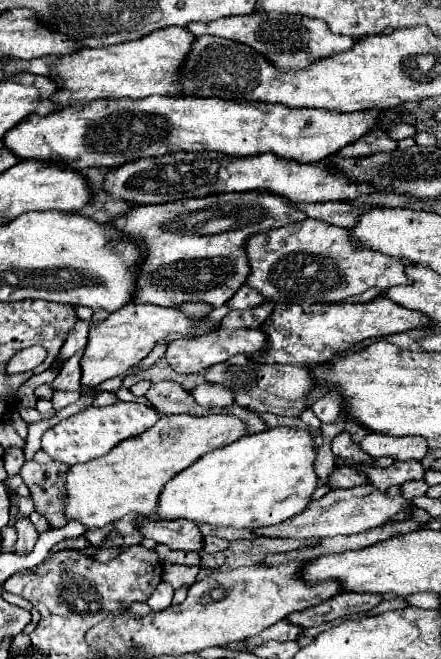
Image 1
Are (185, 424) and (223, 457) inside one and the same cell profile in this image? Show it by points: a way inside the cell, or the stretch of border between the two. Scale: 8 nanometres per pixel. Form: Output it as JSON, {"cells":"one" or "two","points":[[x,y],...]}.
{"cells":"two","points":[[168,482],[175,475],[179,475],[180,472],[188,468],[190,464],[196,463],[203,455],[232,444],[232,442],[245,436],[245,433]]}

